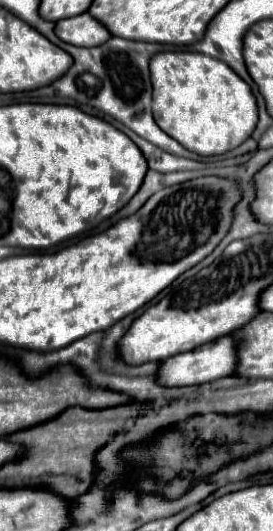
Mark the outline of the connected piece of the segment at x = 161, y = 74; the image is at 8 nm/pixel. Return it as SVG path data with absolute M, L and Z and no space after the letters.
M163 51L151 59L155 123L197 155L221 155L245 143L257 125L251 87L227 63L195 51Z

